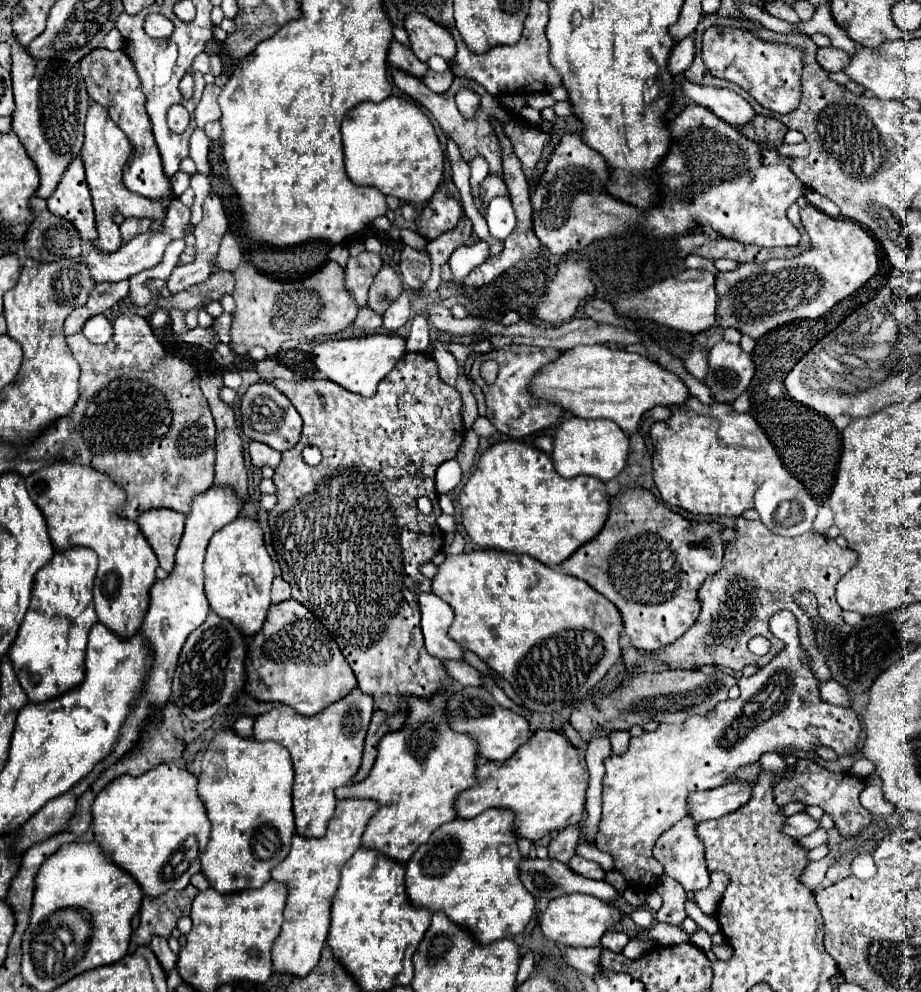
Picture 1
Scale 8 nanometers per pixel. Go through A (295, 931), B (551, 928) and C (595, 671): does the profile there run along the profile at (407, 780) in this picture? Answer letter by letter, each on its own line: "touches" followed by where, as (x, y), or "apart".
A: touches (370, 817)
B: apart
C: apart

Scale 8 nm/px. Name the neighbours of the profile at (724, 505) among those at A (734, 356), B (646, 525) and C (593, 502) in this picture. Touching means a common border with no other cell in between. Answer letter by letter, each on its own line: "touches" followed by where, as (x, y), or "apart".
A: touches (723, 402)
B: touches (663, 502)
C: apart

